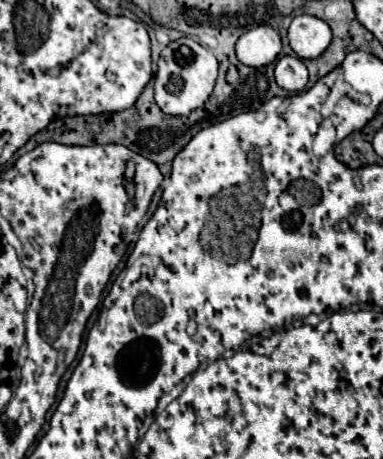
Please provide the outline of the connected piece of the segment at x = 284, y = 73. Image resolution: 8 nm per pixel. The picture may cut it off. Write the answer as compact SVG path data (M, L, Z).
M283 56L275 64L275 80L281 88L289 92L299 92L307 86L309 80L307 66L297 56Z

